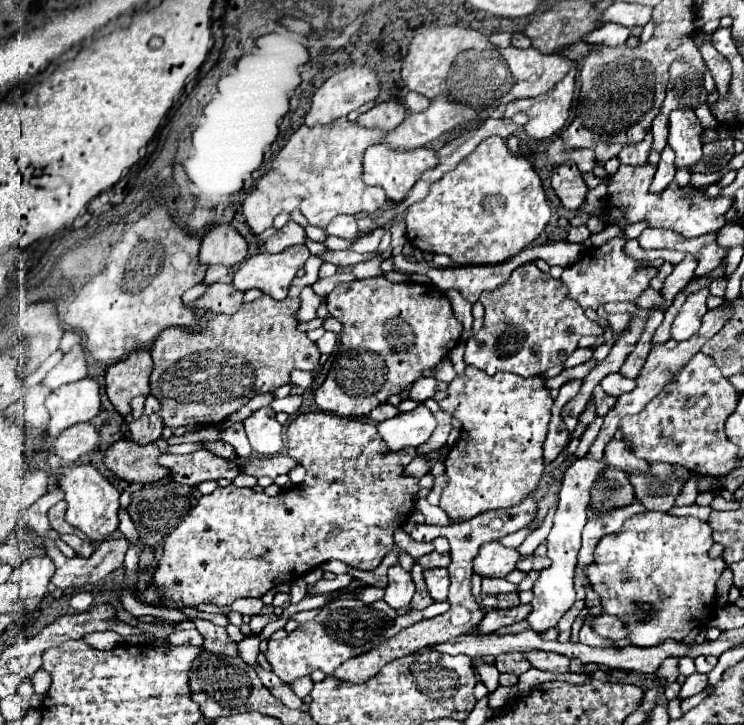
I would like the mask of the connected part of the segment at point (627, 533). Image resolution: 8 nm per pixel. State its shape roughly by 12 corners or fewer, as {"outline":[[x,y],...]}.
{"outline":[[642,512],[588,580],[634,646],[706,626],[708,522]]}

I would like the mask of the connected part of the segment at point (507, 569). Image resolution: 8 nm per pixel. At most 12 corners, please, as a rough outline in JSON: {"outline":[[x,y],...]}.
{"outline":[[488,542],[474,558],[474,574],[504,578],[516,568],[518,550]]}

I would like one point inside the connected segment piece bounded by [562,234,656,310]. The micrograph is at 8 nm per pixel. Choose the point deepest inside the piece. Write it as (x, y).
(605, 274)

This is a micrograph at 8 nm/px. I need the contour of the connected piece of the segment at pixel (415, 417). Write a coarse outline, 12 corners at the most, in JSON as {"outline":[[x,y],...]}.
{"outline":[[424,404],[380,422],[388,450],[424,444],[436,420]]}

